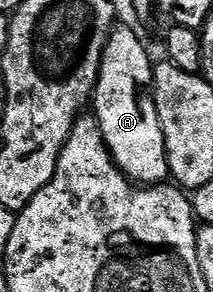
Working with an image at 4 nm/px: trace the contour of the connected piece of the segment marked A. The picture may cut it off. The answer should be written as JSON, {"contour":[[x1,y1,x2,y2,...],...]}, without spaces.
{"contour":[[123,25,111,32,101,61,99,80,93,96,93,114,105,137,115,164,128,179,139,185,159,185,168,178,165,137,157,117,157,105,149,90,153,59,147,56,143,43]]}

